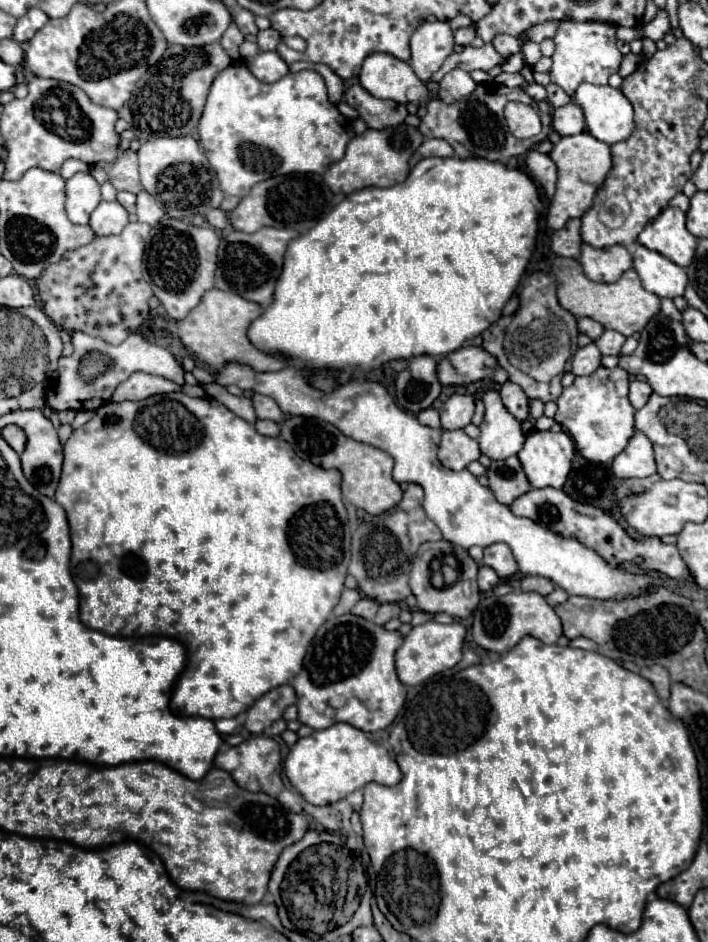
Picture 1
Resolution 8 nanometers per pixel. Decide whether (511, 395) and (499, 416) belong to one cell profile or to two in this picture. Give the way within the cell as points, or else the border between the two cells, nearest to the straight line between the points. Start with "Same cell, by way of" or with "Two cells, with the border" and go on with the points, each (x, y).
Two cells, with the border (499, 392), (500, 396), (502, 397), (502, 402), (504, 402), (504, 406), (506, 406), (508, 412), (511, 412), (521, 423)

